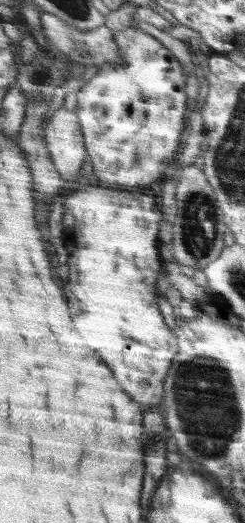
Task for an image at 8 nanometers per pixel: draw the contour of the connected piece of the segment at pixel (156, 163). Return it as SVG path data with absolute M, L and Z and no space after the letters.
M126 27L122 32L116 32L113 35L113 41L117 46L117 49L120 49L120 55L122 59L126 61L124 67L112 67L112 65L102 65L102 68L77 92L78 99L78 111L76 115L83 133L84 137L84 146L86 149L86 154L90 157L90 163L92 163L92 171L96 173L98 181L104 183L104 186L114 187L116 189L126 189L126 191L140 191L143 190L149 191L150 185L156 183L156 181L164 181L165 178L169 175L170 164L173 161L173 154L178 150L180 143L180 137L182 130L184 129L184 114L186 112L186 79L183 74L182 65L178 60L172 55L172 53L158 41L154 39L152 35L144 33L140 28L135 29L135 27Z

